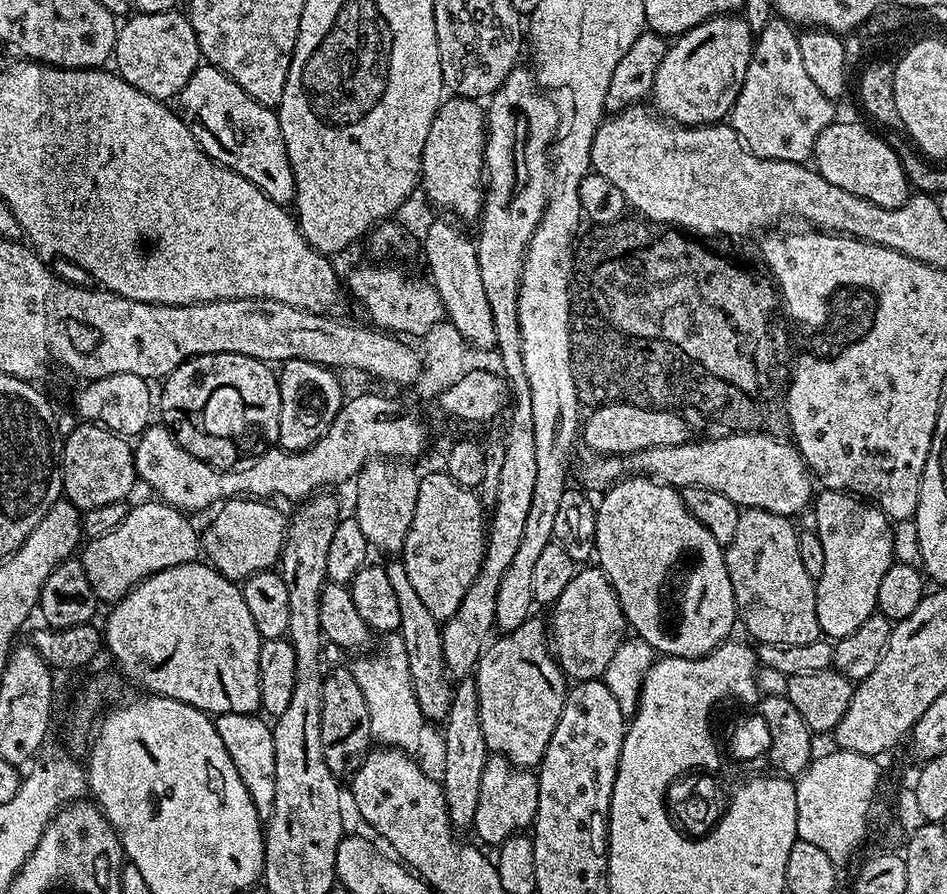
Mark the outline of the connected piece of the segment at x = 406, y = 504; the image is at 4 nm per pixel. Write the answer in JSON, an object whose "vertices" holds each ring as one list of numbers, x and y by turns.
{"vertices":[[377,458,368,461,364,469,354,478,356,484,356,512,354,519,362,526,362,534,366,534,369,545,380,552,400,554,404,550,404,539,410,530,410,522,414,522,414,506,418,502,418,486,421,473,411,468,411,463,400,458]]}

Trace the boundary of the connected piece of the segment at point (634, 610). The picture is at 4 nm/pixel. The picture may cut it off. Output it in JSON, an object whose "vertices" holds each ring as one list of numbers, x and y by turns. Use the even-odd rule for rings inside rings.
{"vertices":[[632,474,612,485,598,500,595,548,596,556,600,559,597,560,598,567,608,576,608,581,612,583,612,588,616,591,616,597,624,610,627,627,631,631,633,628,636,631,633,633,639,639,645,640,657,653,664,656,681,656,696,660,699,656,709,656,713,650,719,648,725,640,733,635,732,627,737,627,738,613,734,598,734,586,730,586,730,574,726,570,726,562,724,561,724,548,718,542,714,542,714,534,710,534,710,530,706,530,706,526,690,512,684,504,683,495,671,484,666,484,664,481,650,476]]}

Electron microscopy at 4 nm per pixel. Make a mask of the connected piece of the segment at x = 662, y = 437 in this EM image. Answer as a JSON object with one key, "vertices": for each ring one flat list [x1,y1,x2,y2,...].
{"vertices":[[604,402,592,417,582,424,582,444,596,454,629,457,638,450,650,450,654,446,678,446,689,443,688,424,681,413,663,408,643,408,633,404]]}

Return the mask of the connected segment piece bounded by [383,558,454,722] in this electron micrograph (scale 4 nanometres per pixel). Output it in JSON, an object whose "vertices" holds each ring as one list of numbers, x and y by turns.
{"vertices":[[392,558,383,565,386,570,386,578,394,585,394,594,398,598,398,611,401,612,400,627,398,635,406,646,406,662,410,662,410,678,414,686,414,694,418,698,418,706,422,710,425,721,443,722,448,717,448,711,452,705,453,681,450,673,444,665,444,655,442,654,442,627,441,621,430,614,430,610,418,598,418,593,414,591,414,585,410,582,410,577,406,574,406,566,403,559]]}

